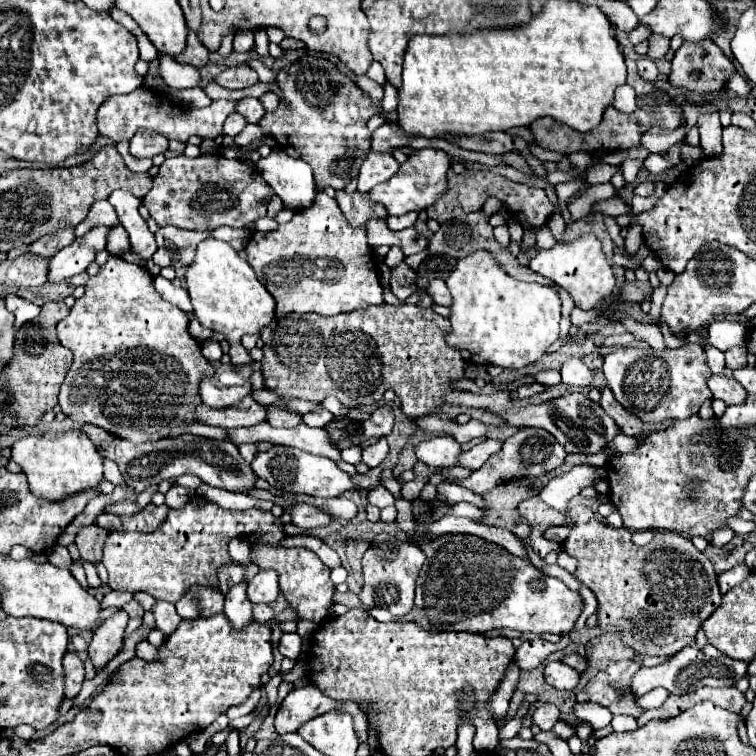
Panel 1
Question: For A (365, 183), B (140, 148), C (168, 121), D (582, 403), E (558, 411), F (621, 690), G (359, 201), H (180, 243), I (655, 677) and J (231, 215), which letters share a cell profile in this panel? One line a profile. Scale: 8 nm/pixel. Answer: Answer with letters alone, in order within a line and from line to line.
A
B
C
D E
F
G
H
I
J

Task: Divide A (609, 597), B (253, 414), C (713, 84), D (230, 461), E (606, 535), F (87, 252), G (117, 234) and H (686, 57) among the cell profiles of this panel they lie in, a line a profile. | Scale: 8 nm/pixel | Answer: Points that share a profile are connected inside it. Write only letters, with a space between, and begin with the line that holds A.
A E
B
C H
D
F
G

